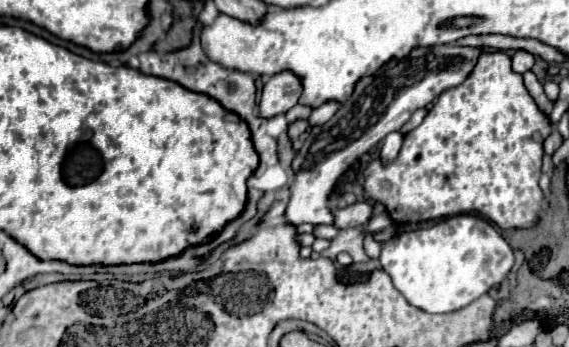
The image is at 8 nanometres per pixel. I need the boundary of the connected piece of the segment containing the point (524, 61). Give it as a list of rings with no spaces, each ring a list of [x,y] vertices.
[[[515,51],[515,55],[513,55],[513,71],[515,73],[529,71],[533,67],[533,63],[535,63],[533,55],[529,55],[527,51]]]

